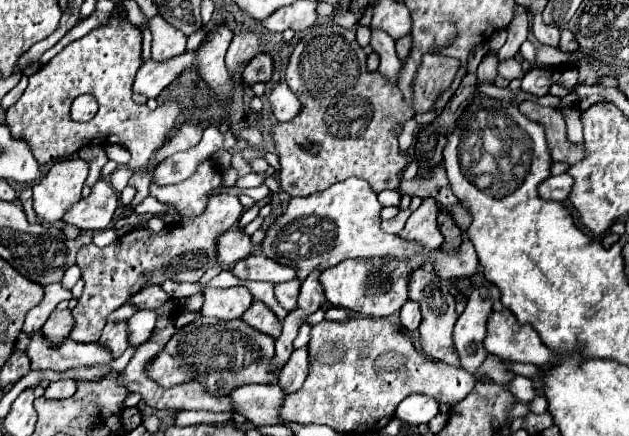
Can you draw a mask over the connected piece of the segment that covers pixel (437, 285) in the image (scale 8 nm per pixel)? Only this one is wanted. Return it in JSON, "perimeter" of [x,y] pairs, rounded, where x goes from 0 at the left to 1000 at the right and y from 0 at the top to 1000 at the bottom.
{"perimeter":[[[676,615],[660,619],[650,644],[649,686],[669,697],[672,734],[669,734],[665,759],[672,812],[685,826],[698,826],[698,830],[707,830],[707,835],[717,835],[717,839],[730,844],[727,807],[720,803],[720,775],[717,775],[720,748],[727,739],[727,716],[723,716],[723,683],[717,679],[717,665],[714,665],[714,647],[698,638],[685,619],[676,619]]]}

